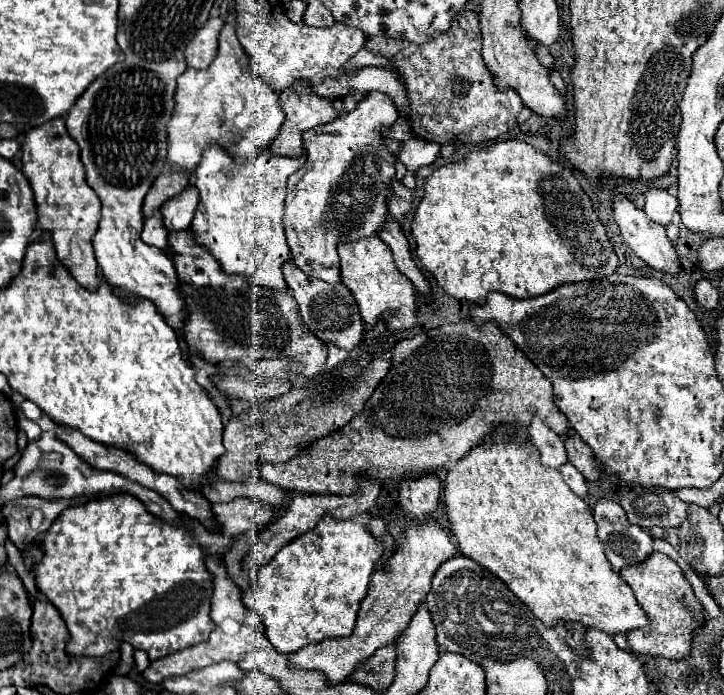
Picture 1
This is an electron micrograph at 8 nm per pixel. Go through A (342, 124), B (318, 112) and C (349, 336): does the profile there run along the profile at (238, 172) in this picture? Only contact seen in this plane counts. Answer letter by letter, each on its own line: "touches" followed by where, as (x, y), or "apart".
A: touches (284, 208)
B: touches (284, 156)
C: touches (283, 275)

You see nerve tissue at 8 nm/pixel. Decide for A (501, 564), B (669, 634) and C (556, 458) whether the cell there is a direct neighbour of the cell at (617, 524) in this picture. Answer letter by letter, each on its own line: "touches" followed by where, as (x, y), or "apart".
A: touches (602, 544)
B: touches (637, 563)
C: apart

